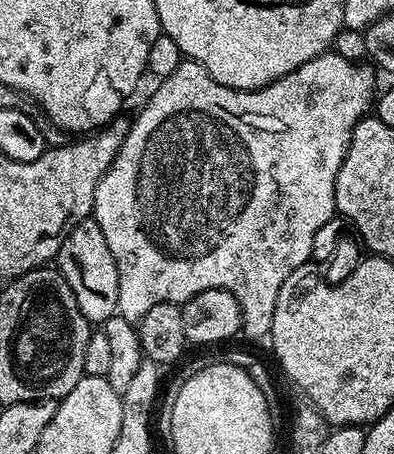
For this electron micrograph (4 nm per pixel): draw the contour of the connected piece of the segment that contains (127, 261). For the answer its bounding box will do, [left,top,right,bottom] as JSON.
[92,50,377,340]

